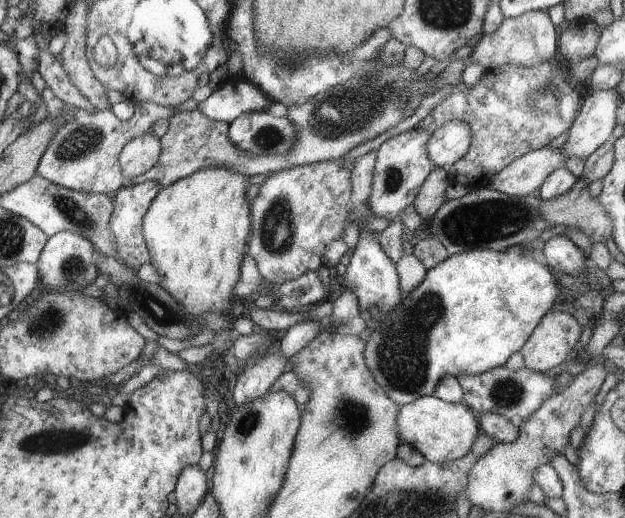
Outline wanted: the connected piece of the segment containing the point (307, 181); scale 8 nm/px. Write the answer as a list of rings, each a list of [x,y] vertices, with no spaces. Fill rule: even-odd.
[[[353,155],[342,159],[295,166],[274,173],[261,184],[259,194],[251,200],[251,217],[254,232],[247,242],[248,253],[255,259],[261,276],[267,283],[280,284],[298,279],[309,270],[317,271],[323,264],[325,248],[343,237],[349,220],[349,198],[351,195],[351,168],[355,164]]]

